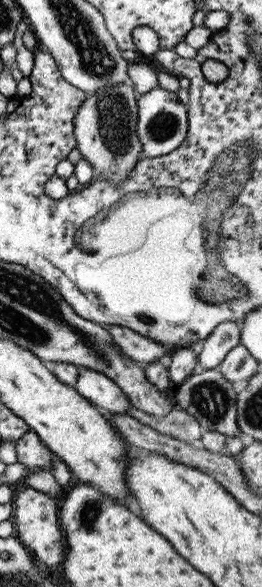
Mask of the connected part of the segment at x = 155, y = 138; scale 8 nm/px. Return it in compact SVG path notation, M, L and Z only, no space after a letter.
M156 87L136 100L136 135L142 144L141 156L144 158L160 157L170 153L184 141L187 131L186 108L176 93L168 93Z

